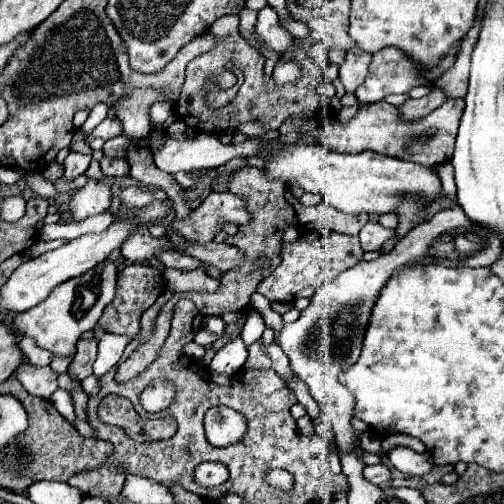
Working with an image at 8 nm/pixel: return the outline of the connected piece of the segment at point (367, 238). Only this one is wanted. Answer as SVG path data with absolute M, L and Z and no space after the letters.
M374 219L360 229L360 245L364 251L378 251L390 237L394 237L392 229L384 229Z

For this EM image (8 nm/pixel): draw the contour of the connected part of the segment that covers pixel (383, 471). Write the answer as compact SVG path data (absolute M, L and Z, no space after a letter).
M378 463L378 465L370 465L370 467L366 467L366 469L364 469L364 477L366 477L370 483L380 485L380 483L384 483L384 481L390 479L390 471L388 471L386 465Z

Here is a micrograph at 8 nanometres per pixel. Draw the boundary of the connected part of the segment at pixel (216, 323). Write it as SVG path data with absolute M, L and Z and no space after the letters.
M212 315L212 317L206 317L204 329L210 331L210 333L214 333L214 335L218 335L218 337L224 337L224 333L226 333L226 323L222 321L222 317Z

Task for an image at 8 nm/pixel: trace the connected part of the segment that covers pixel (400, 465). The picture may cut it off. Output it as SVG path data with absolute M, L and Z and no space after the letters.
M406 447L392 449L388 453L388 459L398 471L408 473L408 475L426 475L434 467L434 461L428 453L416 453L416 451L406 449Z

